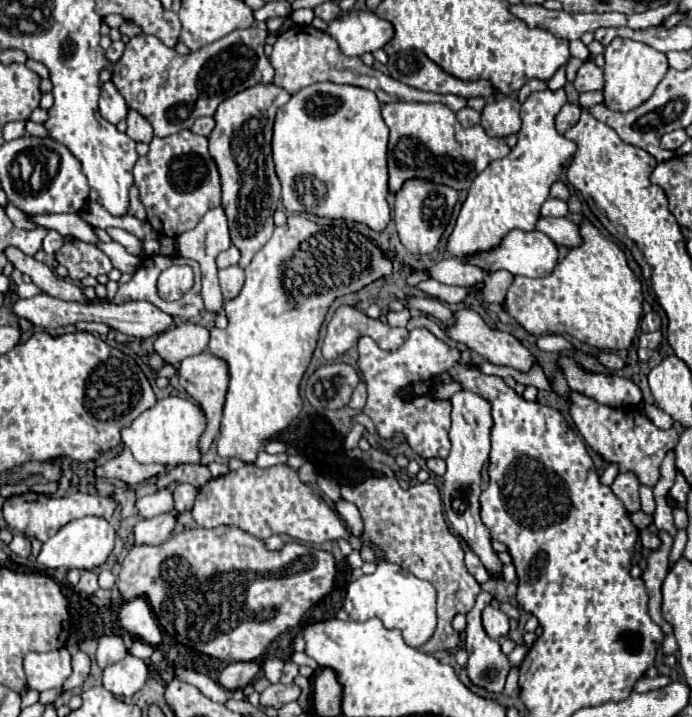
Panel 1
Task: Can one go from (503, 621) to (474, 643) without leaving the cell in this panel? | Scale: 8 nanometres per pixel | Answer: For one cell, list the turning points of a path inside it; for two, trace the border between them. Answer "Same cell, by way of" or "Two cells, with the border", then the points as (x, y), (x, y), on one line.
Two cells, with the border (490, 605), (488, 605), (483, 610), (482, 625), (485, 629), (485, 632), (487, 632), (487, 634), (493, 640), (501, 641)

